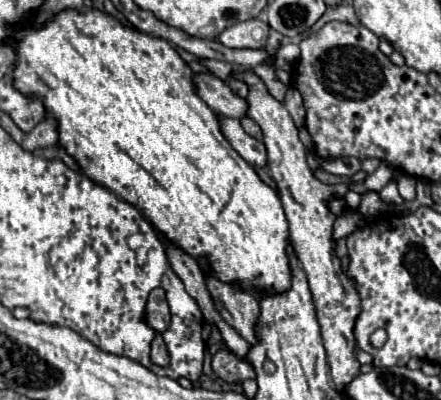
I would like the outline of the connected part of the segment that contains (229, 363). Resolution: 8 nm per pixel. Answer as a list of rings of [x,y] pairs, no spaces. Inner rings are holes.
[[[219,349],[213,355],[213,369],[221,379],[229,383],[241,383],[245,379],[255,379],[253,367],[245,359],[239,359],[237,355],[233,355],[229,349]]]

